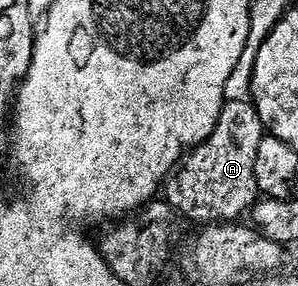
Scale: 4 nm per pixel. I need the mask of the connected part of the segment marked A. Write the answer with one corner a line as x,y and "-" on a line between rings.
246,99
244,101
226,101
219,111
219,119
215,123
215,127
211,131
211,135
207,135
207,139
203,139
200,141
200,143
198,143
198,145
195,145
192,149
188,150
188,152
182,156
179,164
176,166
175,172
168,178
168,180
166,180
163,186
164,200
168,201
174,212
184,218
184,220
186,217
186,219
189,221
201,221
197,223
200,223
202,226
212,225
214,223
236,222
238,218
240,218
237,216
239,216
241,212
244,214
246,210
248,210
250,206
252,206
253,203
258,200
259,197
257,192
257,184
255,183
255,150
259,148
259,139
262,137
262,135
263,130
261,127
261,120
255,111
252,100

